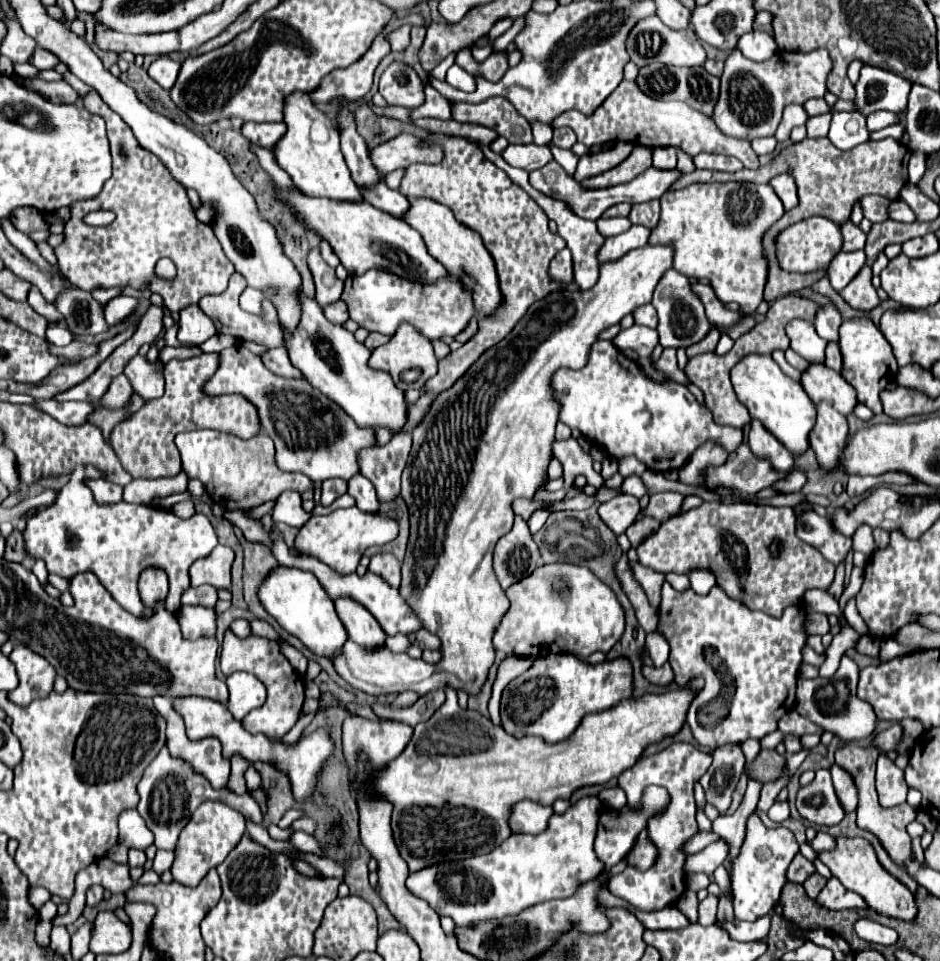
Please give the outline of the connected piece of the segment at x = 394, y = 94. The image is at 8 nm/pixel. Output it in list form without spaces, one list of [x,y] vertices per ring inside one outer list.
[[[393,61],[383,71],[379,81],[379,93],[389,105],[401,105],[409,109],[419,107],[425,99],[419,75],[411,65],[405,65],[401,61]]]

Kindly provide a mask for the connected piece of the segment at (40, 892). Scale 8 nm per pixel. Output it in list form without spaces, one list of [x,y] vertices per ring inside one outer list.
[[[33,887],[29,890],[29,902],[39,910],[44,903],[51,899],[51,893],[43,887]]]

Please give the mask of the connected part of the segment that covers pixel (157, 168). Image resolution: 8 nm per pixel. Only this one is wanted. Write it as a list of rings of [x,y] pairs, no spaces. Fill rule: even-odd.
[[[91,91],[83,97],[89,113],[101,115],[107,123],[107,137],[113,155],[113,175],[105,181],[101,193],[93,199],[69,205],[71,217],[65,223],[65,241],[55,249],[59,269],[73,285],[91,291],[93,287],[129,285],[139,289],[149,281],[149,289],[165,299],[169,311],[197,303],[205,293],[221,293],[231,277],[233,263],[225,257],[213,229],[195,217],[185,187],[171,177],[153,153],[145,151],[129,125],[109,109],[103,99]],[[107,209],[117,217],[107,227],[91,227],[83,221],[89,211]],[[169,257],[177,267],[175,279],[159,279],[153,275],[157,259]]]

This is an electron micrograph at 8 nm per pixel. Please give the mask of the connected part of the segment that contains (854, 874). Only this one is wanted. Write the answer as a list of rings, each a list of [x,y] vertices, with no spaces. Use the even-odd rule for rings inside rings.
[[[839,837],[837,839],[837,849],[835,851],[825,851],[819,855],[819,859],[831,869],[831,873],[851,891],[859,893],[867,907],[887,915],[887,917],[895,917],[901,921],[915,921],[917,917],[917,905],[915,905],[915,897],[913,893],[901,885],[895,877],[891,877],[881,863],[875,857],[873,847],[865,841],[865,839],[849,839],[849,837]]]

